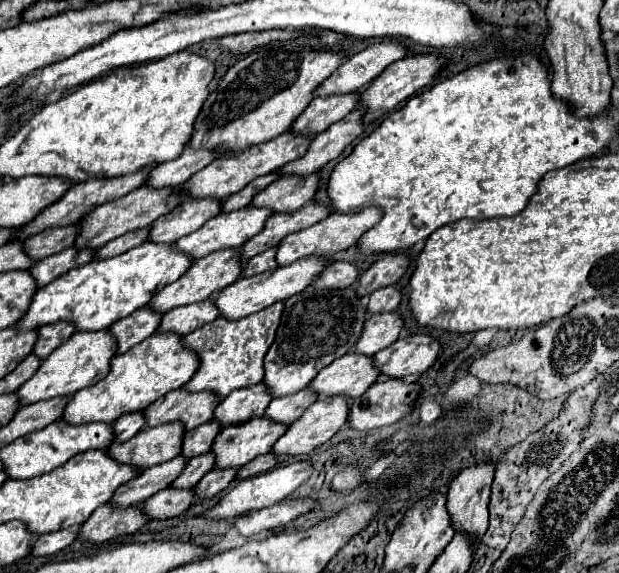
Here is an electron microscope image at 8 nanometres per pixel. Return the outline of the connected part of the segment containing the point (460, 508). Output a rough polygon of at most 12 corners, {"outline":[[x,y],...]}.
{"outline":[[496,461],[460,471],[448,487],[454,529],[488,527]]}

